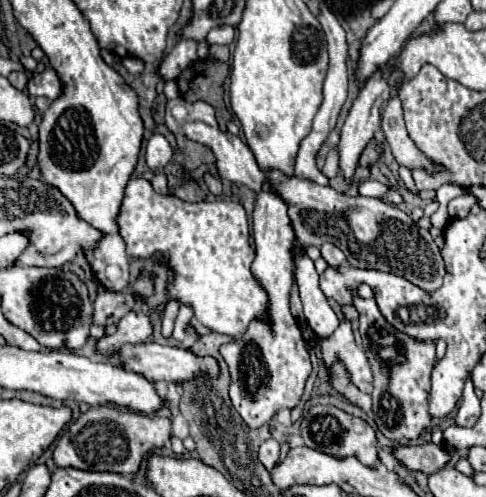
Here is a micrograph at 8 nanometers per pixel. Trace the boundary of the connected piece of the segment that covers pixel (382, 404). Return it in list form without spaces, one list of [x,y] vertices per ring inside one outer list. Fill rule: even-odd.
[[[355,293],[353,305],[359,313],[359,333],[375,377],[373,419],[385,437],[395,441],[413,441],[431,423],[427,397],[429,377],[435,365],[435,343],[419,343],[397,331],[381,315],[375,299],[363,299]]]

